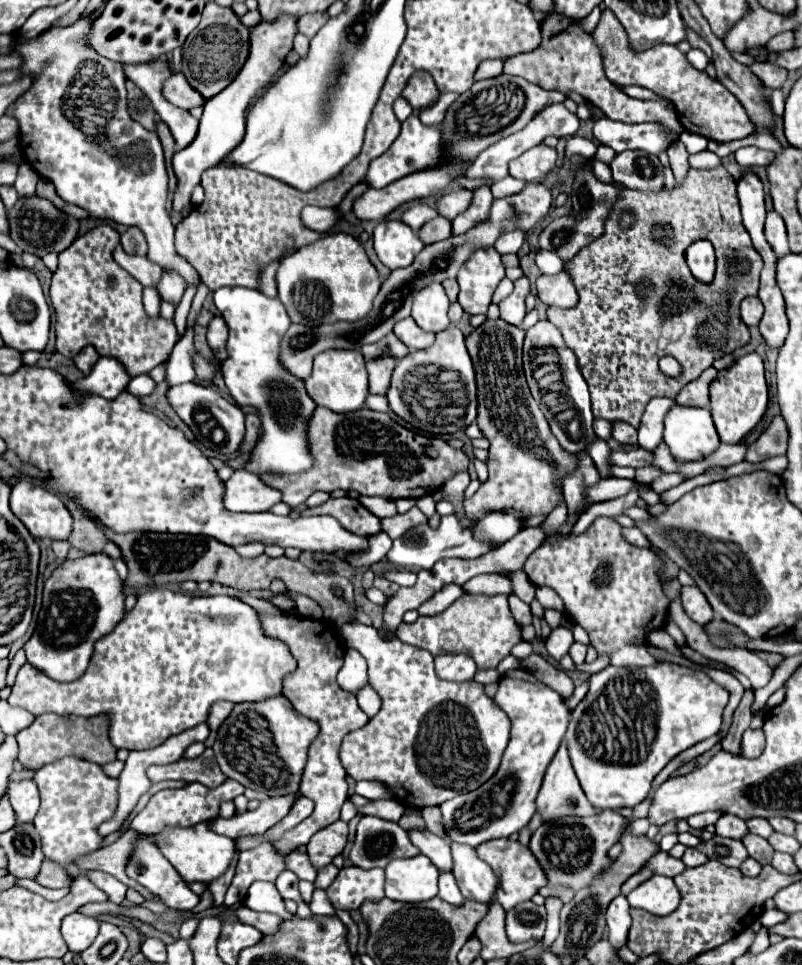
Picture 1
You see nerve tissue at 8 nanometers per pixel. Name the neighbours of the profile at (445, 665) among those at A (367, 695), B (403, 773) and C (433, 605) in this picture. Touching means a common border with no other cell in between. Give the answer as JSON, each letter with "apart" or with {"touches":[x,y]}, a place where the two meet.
{"A":"apart","B":{"touches":[445,679]},"C":"apart"}

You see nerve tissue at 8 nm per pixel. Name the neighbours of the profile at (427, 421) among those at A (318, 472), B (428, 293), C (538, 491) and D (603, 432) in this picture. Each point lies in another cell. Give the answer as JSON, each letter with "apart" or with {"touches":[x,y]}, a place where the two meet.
{"A":{"touches":[427,433]},"B":{"touches":[443,329]},"C":{"touches":[474,377]},"D":"apart"}

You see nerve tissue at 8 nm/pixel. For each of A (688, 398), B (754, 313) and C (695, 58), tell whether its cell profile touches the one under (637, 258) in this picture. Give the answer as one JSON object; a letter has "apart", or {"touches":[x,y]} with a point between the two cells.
{"A":{"touches":[692,380]},"B":{"touches":[739,309]},"C":"apart"}

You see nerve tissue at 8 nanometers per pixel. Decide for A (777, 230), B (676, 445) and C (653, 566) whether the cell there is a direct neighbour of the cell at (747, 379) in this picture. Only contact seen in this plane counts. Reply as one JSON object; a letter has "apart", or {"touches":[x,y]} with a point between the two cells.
{"A":"apart","B":{"touches":[714,425]},"C":"apart"}

